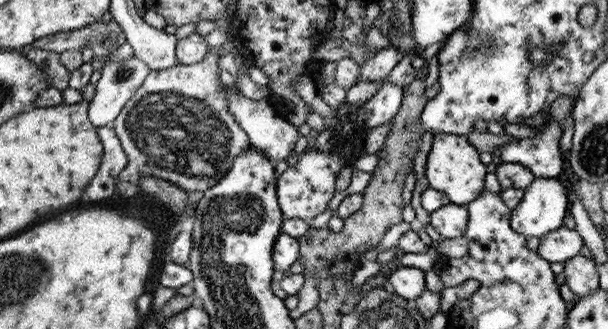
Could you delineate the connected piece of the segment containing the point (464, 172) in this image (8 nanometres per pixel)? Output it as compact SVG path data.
M434 134L425 168L426 185L447 195L452 204L466 206L486 190L484 187L484 178L488 173L486 164L480 161L480 152L468 141L467 136Z

